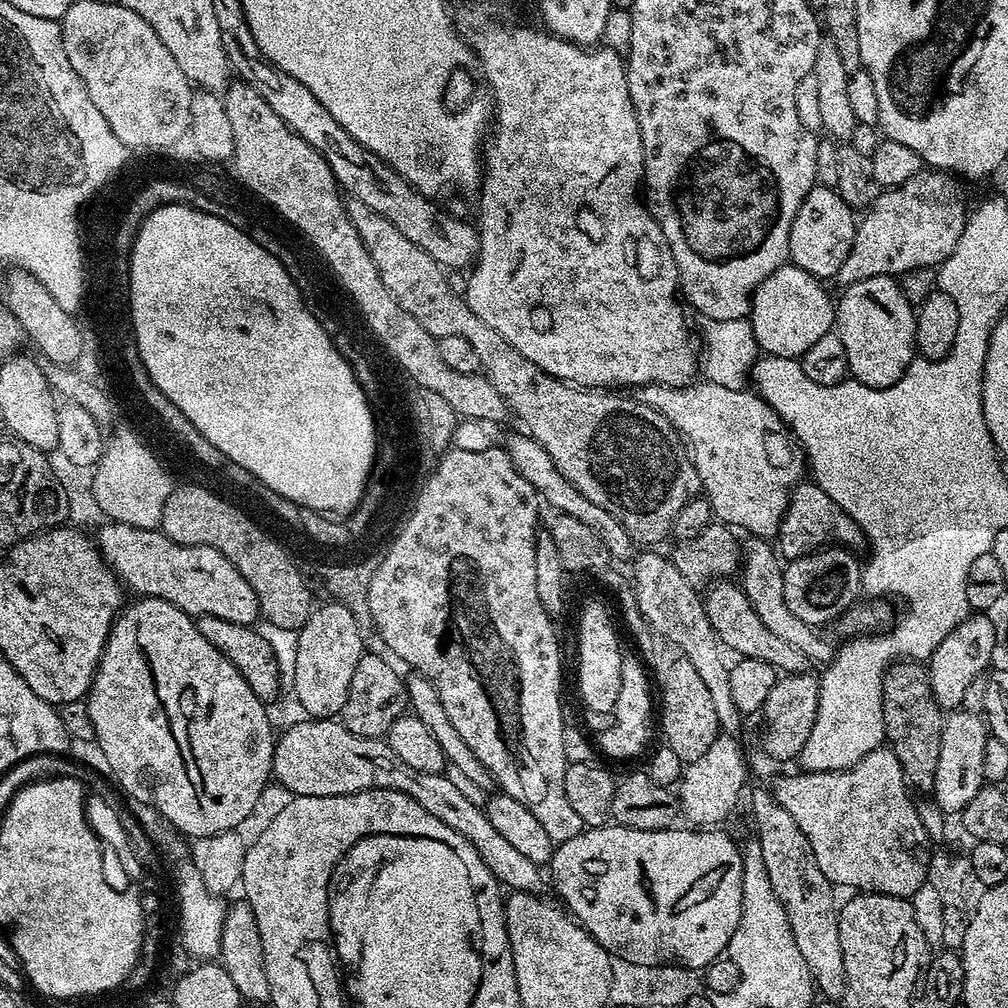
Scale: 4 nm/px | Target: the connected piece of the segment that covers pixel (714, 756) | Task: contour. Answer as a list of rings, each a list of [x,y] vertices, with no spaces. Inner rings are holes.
[[[721,734],[695,762],[687,765],[678,785],[678,808],[689,825],[720,826],[736,808],[736,803],[745,795],[744,783],[748,780],[748,764],[744,761],[741,741]]]

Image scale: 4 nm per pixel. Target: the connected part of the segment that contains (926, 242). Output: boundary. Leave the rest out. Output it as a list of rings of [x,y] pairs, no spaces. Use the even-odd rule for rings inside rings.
[[[921,170],[897,188],[886,188],[868,205],[857,223],[854,246],[842,262],[838,280],[847,286],[875,276],[899,278],[915,268],[935,269],[943,264],[962,238],[966,207],[961,181],[953,173]]]

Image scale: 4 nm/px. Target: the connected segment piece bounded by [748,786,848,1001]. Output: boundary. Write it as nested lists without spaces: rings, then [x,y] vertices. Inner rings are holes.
[[[764,786],[751,789],[749,798],[754,820],[758,824],[756,839],[766,863],[767,877],[775,896],[786,910],[791,933],[807,964],[808,973],[825,999],[841,1001],[848,991],[845,962],[842,961],[839,913],[837,905],[834,906],[834,886],[818,867],[808,838],[770,790]]]

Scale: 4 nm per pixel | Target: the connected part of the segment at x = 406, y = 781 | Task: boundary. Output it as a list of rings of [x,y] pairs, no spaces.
[[[303,718],[292,724],[284,733],[275,737],[276,749],[272,755],[272,776],[292,796],[345,796],[358,794],[371,788],[398,790],[414,798],[421,811],[434,814],[438,822],[446,822],[450,830],[462,834],[478,850],[478,858],[499,880],[505,889],[512,892],[543,893],[544,876],[541,869],[530,858],[515,848],[494,826],[483,808],[474,806],[444,772],[426,774],[414,770],[402,762],[394,750],[390,750],[387,739],[366,738],[350,734],[346,726],[336,718]]]

